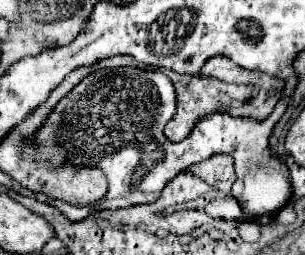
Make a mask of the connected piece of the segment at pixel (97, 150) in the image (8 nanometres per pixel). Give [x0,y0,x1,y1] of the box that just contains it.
[22,66,282,222]

